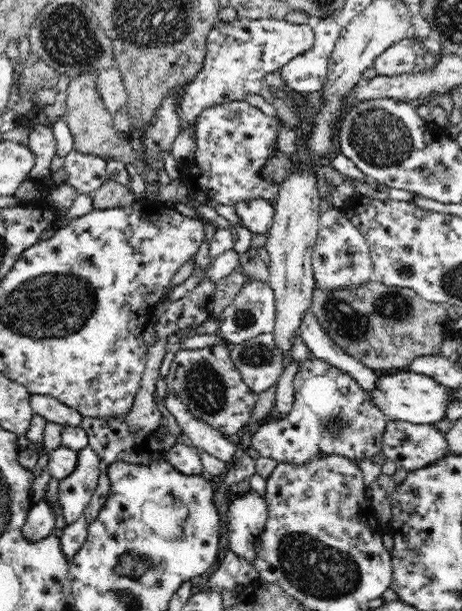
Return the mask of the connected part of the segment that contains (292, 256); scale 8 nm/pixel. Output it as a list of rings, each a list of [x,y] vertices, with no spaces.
[[[301,170],[291,174],[285,182],[279,184],[274,204],[274,215],[267,237],[266,250],[270,256],[268,271],[269,284],[277,300],[277,318],[273,328],[273,337],[279,350],[289,356],[291,336],[299,330],[300,324],[310,308],[315,285],[312,254],[318,238],[319,192],[315,176]]]

